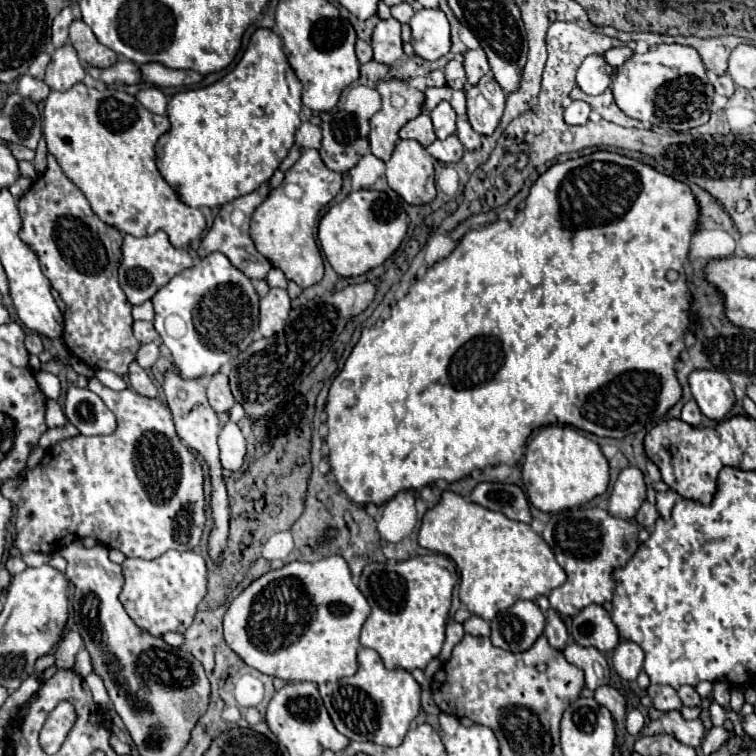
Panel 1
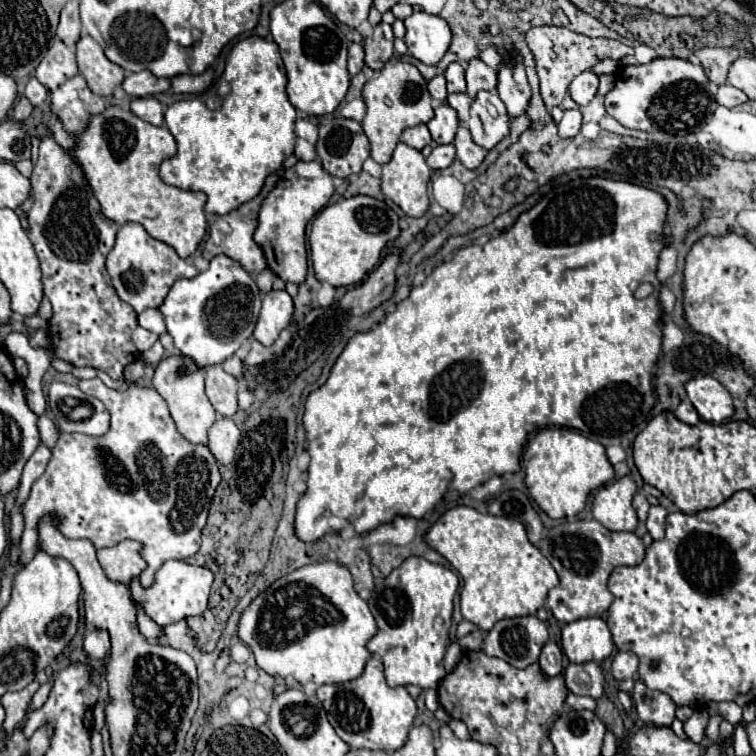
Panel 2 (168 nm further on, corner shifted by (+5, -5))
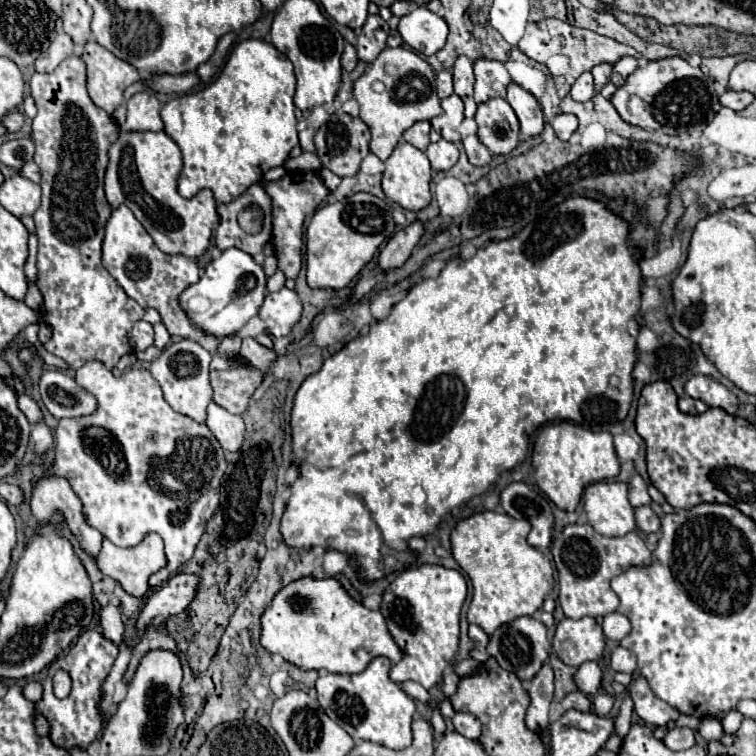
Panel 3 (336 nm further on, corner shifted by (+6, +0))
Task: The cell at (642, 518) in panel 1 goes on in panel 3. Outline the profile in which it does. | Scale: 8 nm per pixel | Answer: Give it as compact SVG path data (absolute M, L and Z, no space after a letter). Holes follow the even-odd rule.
M634 473L632 479L628 481L628 501L630 501L632 507L650 505L650 501L652 501L648 491L646 491L646 483L638 473Z

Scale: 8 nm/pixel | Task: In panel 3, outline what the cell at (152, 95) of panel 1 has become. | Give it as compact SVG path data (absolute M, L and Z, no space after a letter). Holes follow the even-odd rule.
M150 91L134 93L128 101L128 115L122 129L146 129L146 131L162 131L160 109L162 103Z

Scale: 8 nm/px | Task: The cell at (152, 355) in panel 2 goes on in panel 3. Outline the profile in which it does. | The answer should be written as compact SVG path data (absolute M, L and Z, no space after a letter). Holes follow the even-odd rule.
M162 323L154 325L154 331L156 331L156 335L154 335L154 345L156 345L158 349L164 349L164 347L168 345L168 341L170 341L170 333L166 331L166 327L164 327Z

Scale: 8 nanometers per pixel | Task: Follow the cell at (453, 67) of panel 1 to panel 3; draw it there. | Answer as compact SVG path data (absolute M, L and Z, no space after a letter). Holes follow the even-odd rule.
M458 57L452 69L454 75L454 93L460 97L472 95L472 85L474 85L474 73L472 73L472 59L468 57Z

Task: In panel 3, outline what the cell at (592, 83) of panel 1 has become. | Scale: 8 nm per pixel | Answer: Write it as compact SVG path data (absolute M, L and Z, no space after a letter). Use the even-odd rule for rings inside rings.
M588 71L582 73L582 75L574 81L572 91L570 91L570 95L572 95L574 101L588 101L594 93L596 93L594 79L592 79L592 73L588 73Z

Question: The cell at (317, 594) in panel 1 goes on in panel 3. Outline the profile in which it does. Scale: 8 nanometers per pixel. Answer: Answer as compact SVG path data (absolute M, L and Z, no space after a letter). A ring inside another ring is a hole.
M306 575L294 579L274 595L272 603L260 615L260 623L260 645L270 655L280 655L302 671L314 669L352 675L362 673L378 655L388 657L392 663L400 659L400 649L390 637L382 613L350 597L344 585L334 577L318 579Z

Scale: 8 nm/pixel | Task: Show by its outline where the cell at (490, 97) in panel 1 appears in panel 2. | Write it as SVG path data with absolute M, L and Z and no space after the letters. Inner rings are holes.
M479 92L471 104L469 130L473 140L485 150L495 148L509 136L509 114L497 92Z

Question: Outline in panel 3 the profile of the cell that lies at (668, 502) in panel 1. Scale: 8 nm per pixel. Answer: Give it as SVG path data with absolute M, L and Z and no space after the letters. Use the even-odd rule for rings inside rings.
M648 505L636 509L636 525L644 533L658 533L660 531L660 519Z

